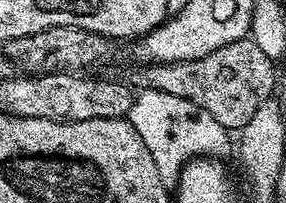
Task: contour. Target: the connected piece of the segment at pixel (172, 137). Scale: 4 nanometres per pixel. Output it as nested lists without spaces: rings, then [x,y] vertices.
[[[142,89],[136,95],[129,114],[125,117],[141,134],[149,154],[153,154],[153,162],[157,162],[157,170],[163,183],[168,186],[178,185],[179,176],[191,160],[200,158],[227,158],[232,155],[233,136],[209,110],[201,110],[193,102],[179,98],[177,94],[165,94],[161,90]]]

